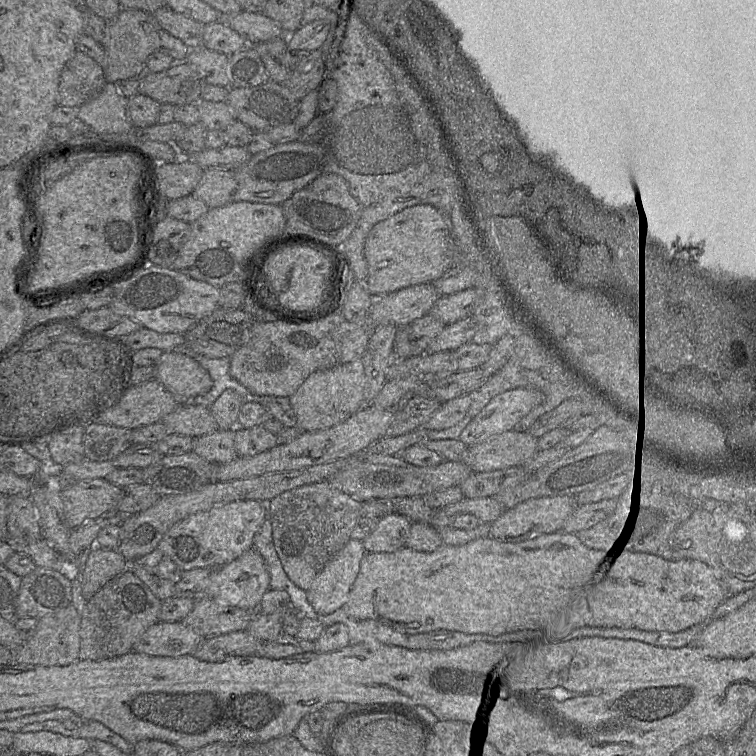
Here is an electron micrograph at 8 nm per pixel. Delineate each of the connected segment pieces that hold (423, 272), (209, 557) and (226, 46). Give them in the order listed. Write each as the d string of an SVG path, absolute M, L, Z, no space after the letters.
M430 205L404 209L377 224L364 248L367 261L365 285L374 298L402 288L433 283L456 265L456 251L441 212Z
M239 500L214 506L175 524L156 549L182 571L196 568L219 569L242 556L253 546L254 538L267 517L266 504L257 500Z
M213 22L203 27L203 46L227 56L247 46L247 41L227 24Z

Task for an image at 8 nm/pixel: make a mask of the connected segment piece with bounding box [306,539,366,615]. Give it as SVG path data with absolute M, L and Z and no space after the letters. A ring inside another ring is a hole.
M350 539L318 574L307 592L307 599L318 614L331 614L344 607L366 554L360 540Z

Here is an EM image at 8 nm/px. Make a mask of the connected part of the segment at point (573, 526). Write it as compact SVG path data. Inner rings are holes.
M616 498L584 504L572 512L564 523L563 529L569 533L578 533L581 530L588 529L596 522L610 516L616 504Z

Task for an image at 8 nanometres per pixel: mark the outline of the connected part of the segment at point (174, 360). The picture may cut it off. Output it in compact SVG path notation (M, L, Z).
M163 351L156 364L156 379L179 402L190 402L213 386L210 374L197 359L180 351Z

